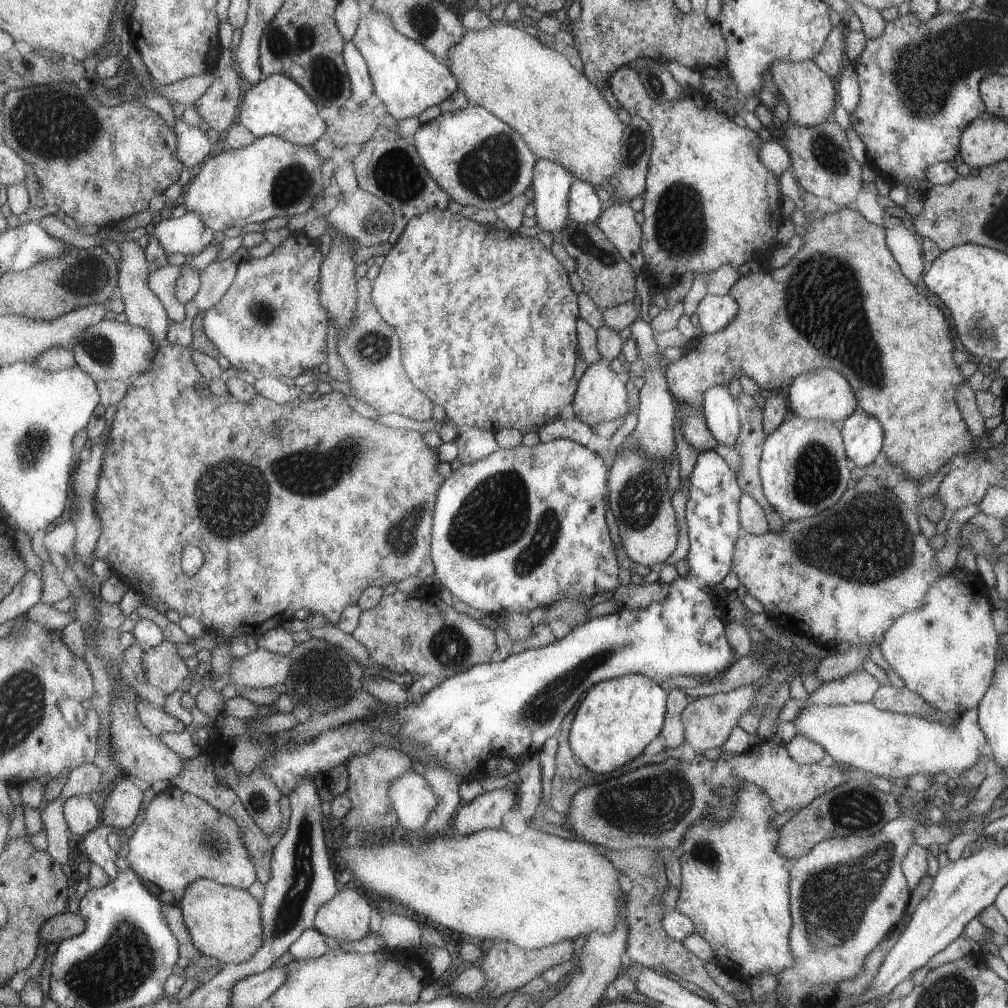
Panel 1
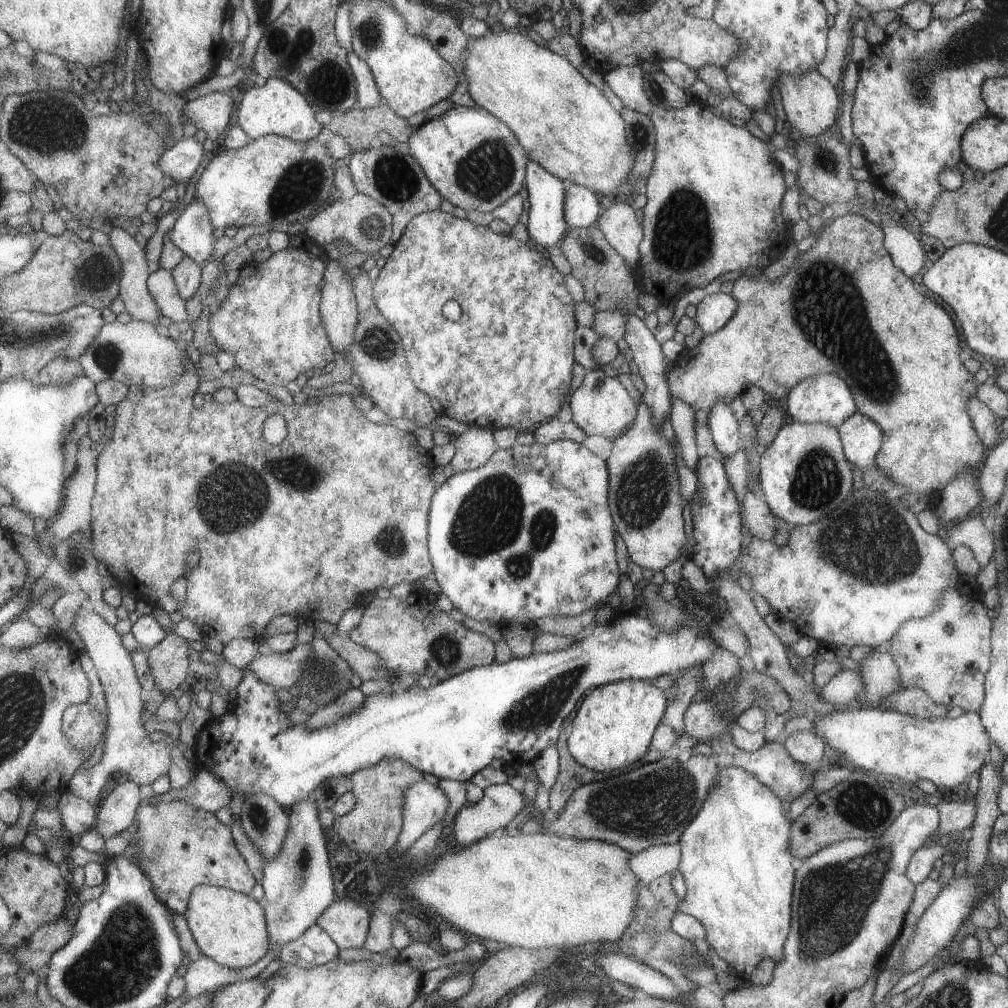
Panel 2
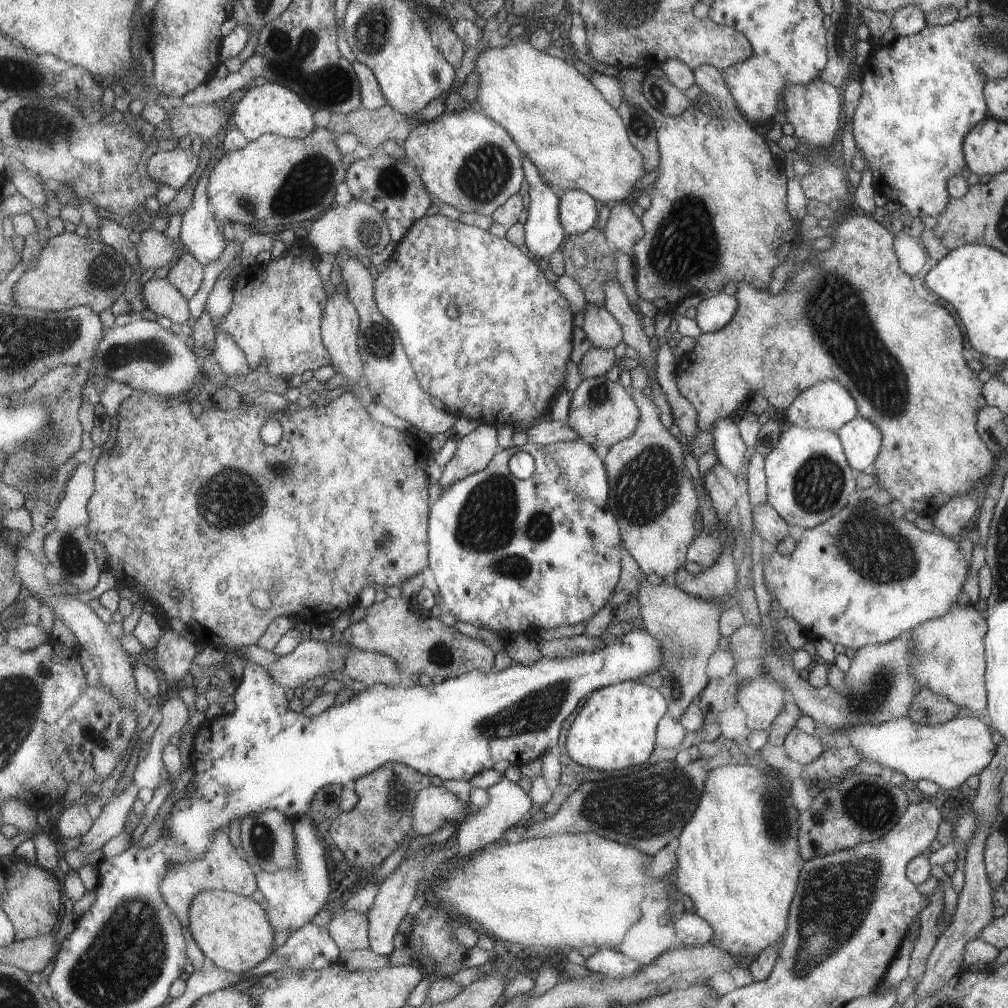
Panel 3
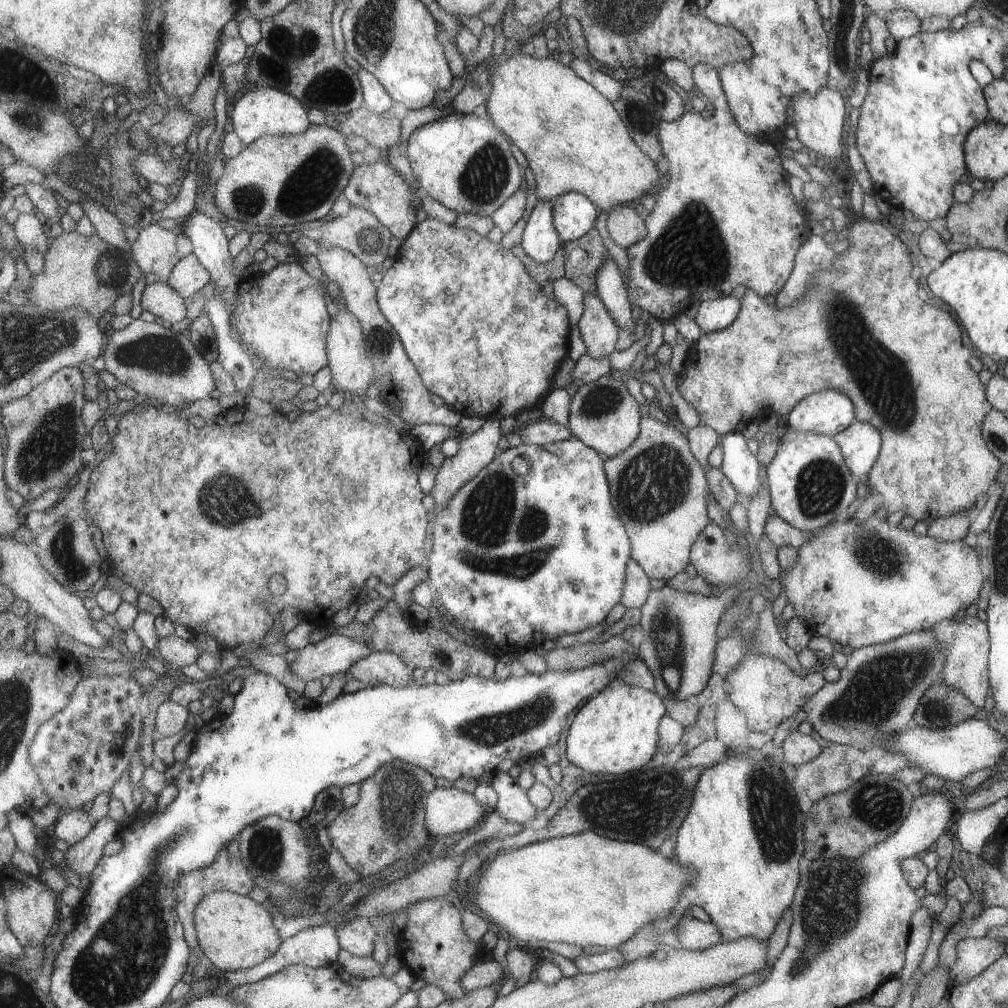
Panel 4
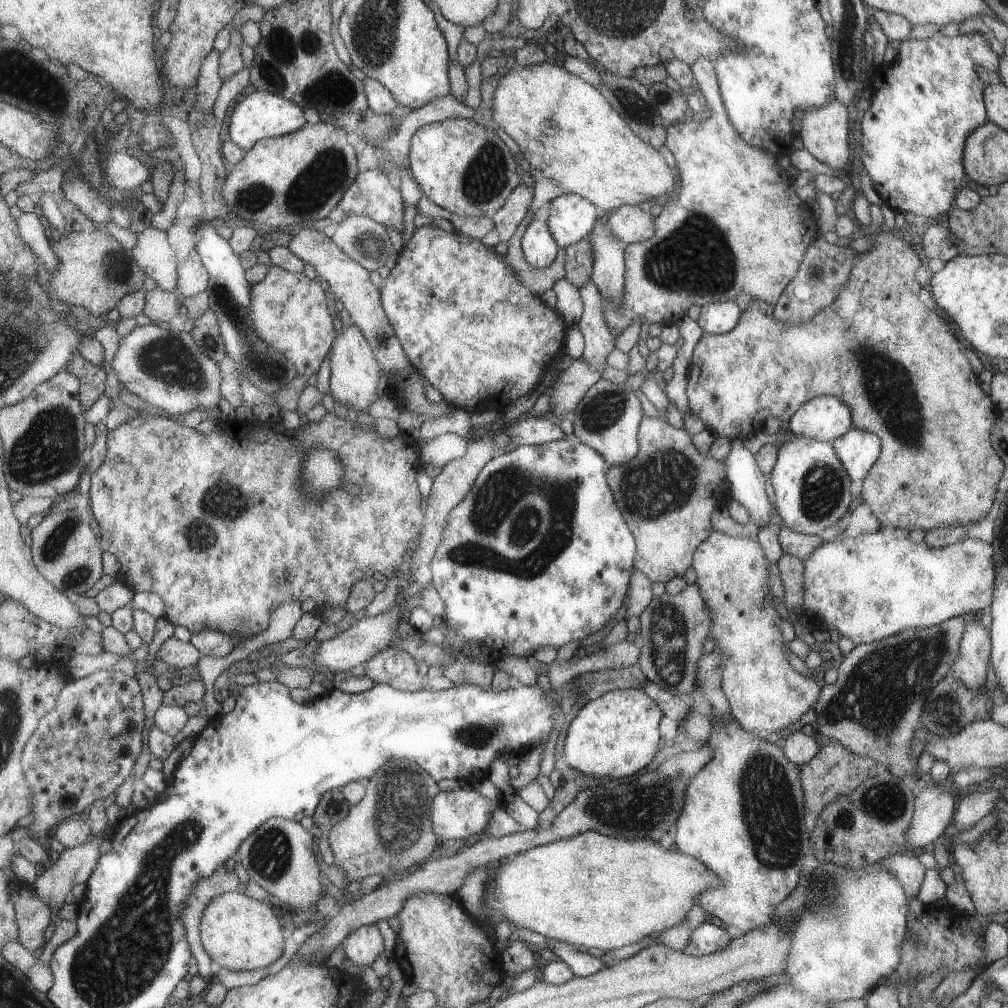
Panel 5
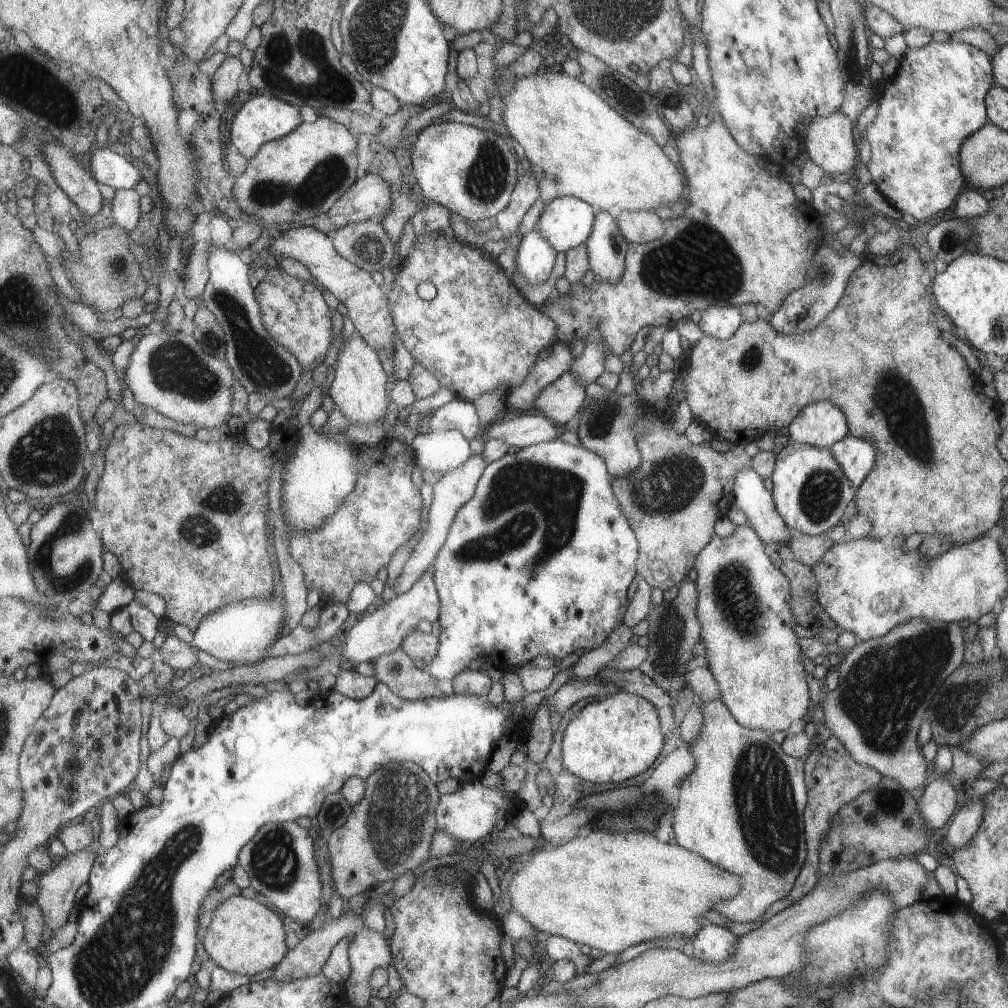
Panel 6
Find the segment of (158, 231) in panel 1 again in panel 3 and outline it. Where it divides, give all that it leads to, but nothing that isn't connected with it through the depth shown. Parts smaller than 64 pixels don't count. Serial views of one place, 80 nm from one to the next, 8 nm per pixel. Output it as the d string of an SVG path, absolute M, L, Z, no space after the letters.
M202 171L200 174L193 202L182 215L179 236L189 252L204 266L219 260L228 243L223 236L220 218L215 214L208 195L211 173Z

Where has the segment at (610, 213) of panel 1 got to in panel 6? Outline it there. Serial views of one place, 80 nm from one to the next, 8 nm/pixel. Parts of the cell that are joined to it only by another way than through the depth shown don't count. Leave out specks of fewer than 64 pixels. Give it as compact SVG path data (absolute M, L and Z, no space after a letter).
M654 210L620 212L615 220L629 243L646 243L663 236L662 220Z

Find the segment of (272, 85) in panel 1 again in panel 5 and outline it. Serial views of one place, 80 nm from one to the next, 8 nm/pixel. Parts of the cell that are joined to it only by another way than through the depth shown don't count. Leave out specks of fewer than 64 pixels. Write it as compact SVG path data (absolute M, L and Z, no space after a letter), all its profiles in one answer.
M256 90L235 107L227 127L231 140L247 152L251 151L260 140L285 136L303 128L306 122L305 112L299 104L285 100L284 96L278 94Z

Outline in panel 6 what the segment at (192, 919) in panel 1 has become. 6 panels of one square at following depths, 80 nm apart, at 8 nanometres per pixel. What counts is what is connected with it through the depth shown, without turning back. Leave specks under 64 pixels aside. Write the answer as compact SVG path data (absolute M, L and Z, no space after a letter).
M235 895L223 901L217 907L217 912L214 912L213 924L210 924L205 937L205 946L217 965L229 972L255 976L269 968L277 968L288 955L286 929L277 910L271 910L256 899Z

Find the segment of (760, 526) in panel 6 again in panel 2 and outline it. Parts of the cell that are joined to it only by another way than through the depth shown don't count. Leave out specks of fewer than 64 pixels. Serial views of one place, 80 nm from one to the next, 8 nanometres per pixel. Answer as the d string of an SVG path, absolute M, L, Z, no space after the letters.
M717 401L712 406L708 414L707 428L709 428L715 448L723 458L729 458L741 448L741 436L737 433L738 421L733 418L729 405Z

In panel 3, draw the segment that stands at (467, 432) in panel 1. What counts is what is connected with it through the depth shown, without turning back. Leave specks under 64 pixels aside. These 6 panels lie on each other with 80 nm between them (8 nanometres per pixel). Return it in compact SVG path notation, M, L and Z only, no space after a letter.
M481 423L459 438L455 454L441 467L441 477L436 481L442 492L466 476L483 470L497 450L496 428L490 424Z

